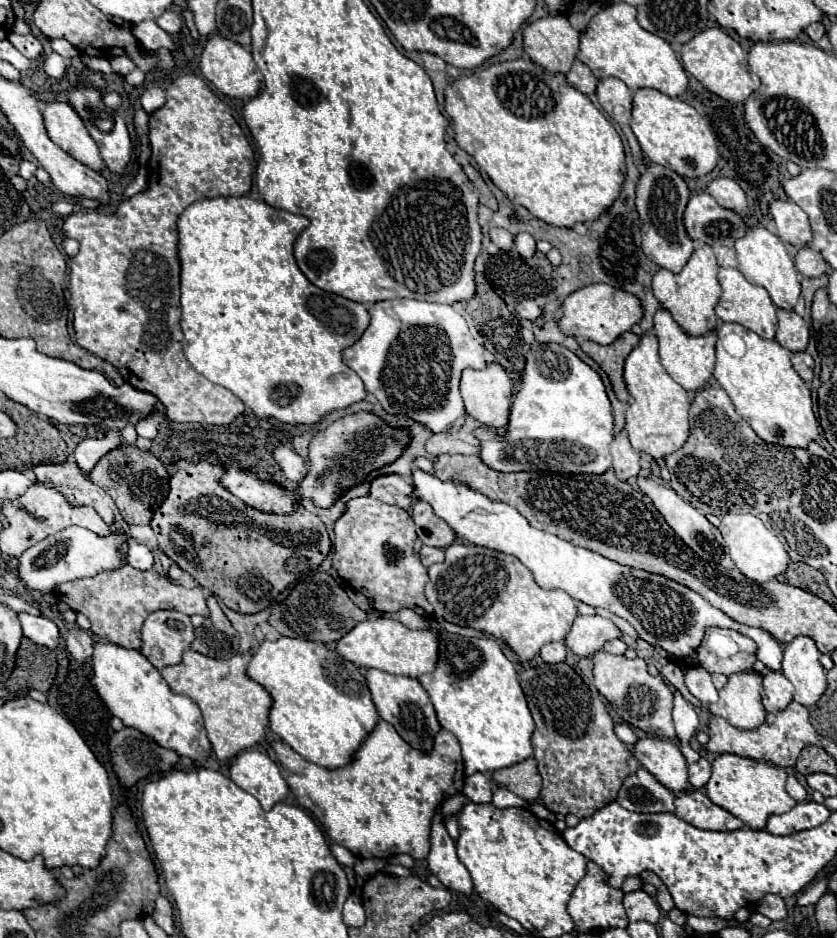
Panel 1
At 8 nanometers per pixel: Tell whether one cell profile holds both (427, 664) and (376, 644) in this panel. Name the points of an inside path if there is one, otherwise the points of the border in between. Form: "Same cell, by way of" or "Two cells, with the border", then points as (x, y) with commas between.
Same cell, by way of (383, 655)

